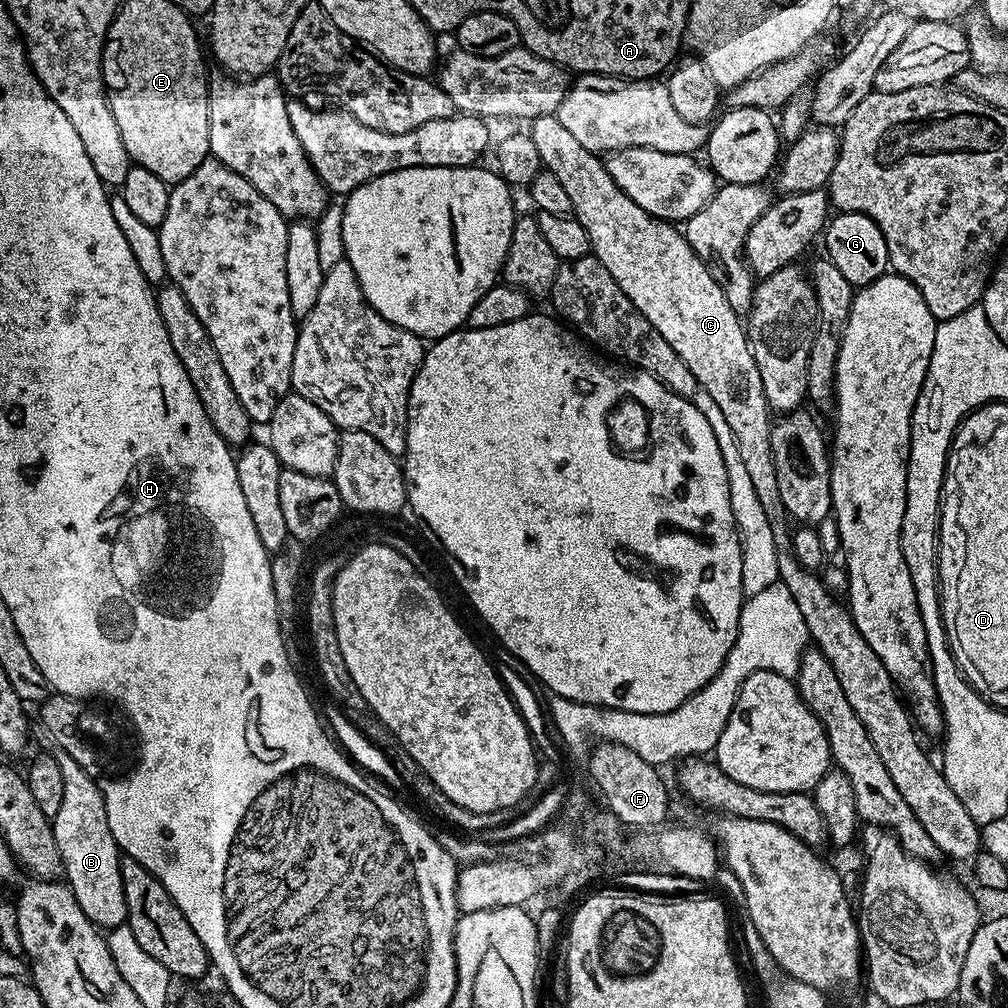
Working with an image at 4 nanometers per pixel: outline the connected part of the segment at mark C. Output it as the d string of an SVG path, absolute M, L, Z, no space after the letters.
M554 114L535 117L531 124L530 135L534 147L538 149L541 165L552 172L554 178L558 178L558 182L562 182L562 187L572 203L571 215L575 216L578 222L582 222L586 234L590 234L591 255L597 256L602 266L610 270L610 278L614 278L614 282L622 286L622 294L626 294L626 298L630 298L630 302L638 306L646 322L650 322L650 326L654 326L654 330L658 330L658 334L662 334L662 338L666 338L666 342L674 346L678 358L682 358L682 362L690 366L690 374L694 374L694 378L700 383L700 391L710 394L718 410L722 410L722 415L734 434L734 442L738 442L738 451L748 471L750 483L754 486L754 494L758 494L758 502L762 505L762 510L766 510L766 518L770 521L770 530L774 530L774 546L778 550L779 583L785 584L790 589L790 594L794 594L794 602L798 602L798 610L806 622L806 630L811 643L819 652L826 654L826 662L834 666L834 674L838 674L838 683L842 685L842 690L851 708L854 709L854 714L858 714L858 722L866 726L866 734L870 734L870 742L874 742L874 750L878 750L878 758L882 758L883 764L886 765L886 770L890 773L890 779L894 781L898 794L902 794L906 806L914 810L914 818L922 822L926 834L930 834L934 846L938 846L941 857L949 856L952 860L971 861L982 848L981 825L976 824L974 818L970 818L966 806L960 801L958 794L954 794L950 782L946 782L943 771L937 765L935 768L931 758L924 753L924 748L916 737L918 729L901 693L890 678L886 666L882 666L882 658L878 658L878 654L870 650L866 638L862 638L847 603L837 593L829 590L823 579L813 569L804 568L798 562L798 558L794 558L790 517L788 511L782 506L782 493L778 490L778 474L774 470L774 450L772 449L774 416L766 402L762 374L758 374L758 362L754 362L752 348L748 345L748 333L741 317L730 306L730 302L726 302L726 294L722 286L702 262L702 258L694 254L690 242L675 223L652 217L641 206L638 206L634 199L628 197L607 172L605 161L597 153L586 150L582 142L577 142L570 135L570 130L566 130L566 126L562 126L562 122L558 122Z

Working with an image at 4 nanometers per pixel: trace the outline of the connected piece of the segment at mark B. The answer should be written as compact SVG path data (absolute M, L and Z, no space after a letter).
M56 748L54 755L58 770L62 770L62 806L50 819L54 842L58 842L63 879L71 888L78 906L82 906L82 914L86 914L92 924L101 930L114 929L127 921L128 911L120 869L122 853L114 834L110 834L104 796L99 783L86 774L66 750Z

